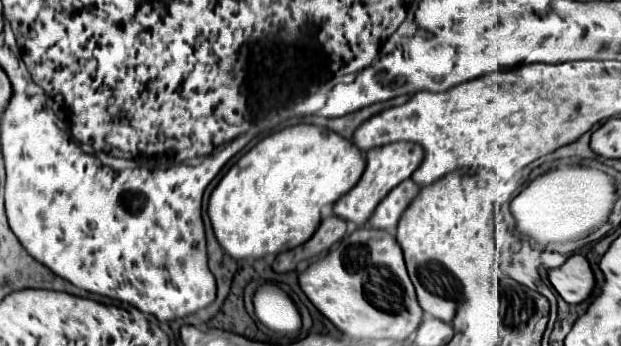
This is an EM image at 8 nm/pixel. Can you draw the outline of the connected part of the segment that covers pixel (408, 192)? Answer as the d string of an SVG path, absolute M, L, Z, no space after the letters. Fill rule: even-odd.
M409 178L405 182L401 182L397 188L393 188L385 200L381 200L381 204L377 206L377 212L373 212L373 216L369 218L371 228L379 228L379 230L387 230L387 232L395 232L397 230L397 222L403 214L403 210L413 202L413 198L419 194L419 186Z

